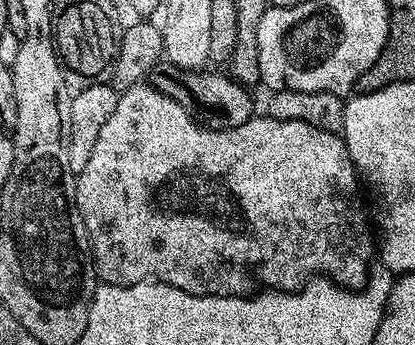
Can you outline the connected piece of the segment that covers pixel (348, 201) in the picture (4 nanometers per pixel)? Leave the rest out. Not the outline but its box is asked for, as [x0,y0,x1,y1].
[74,82,376,296]

